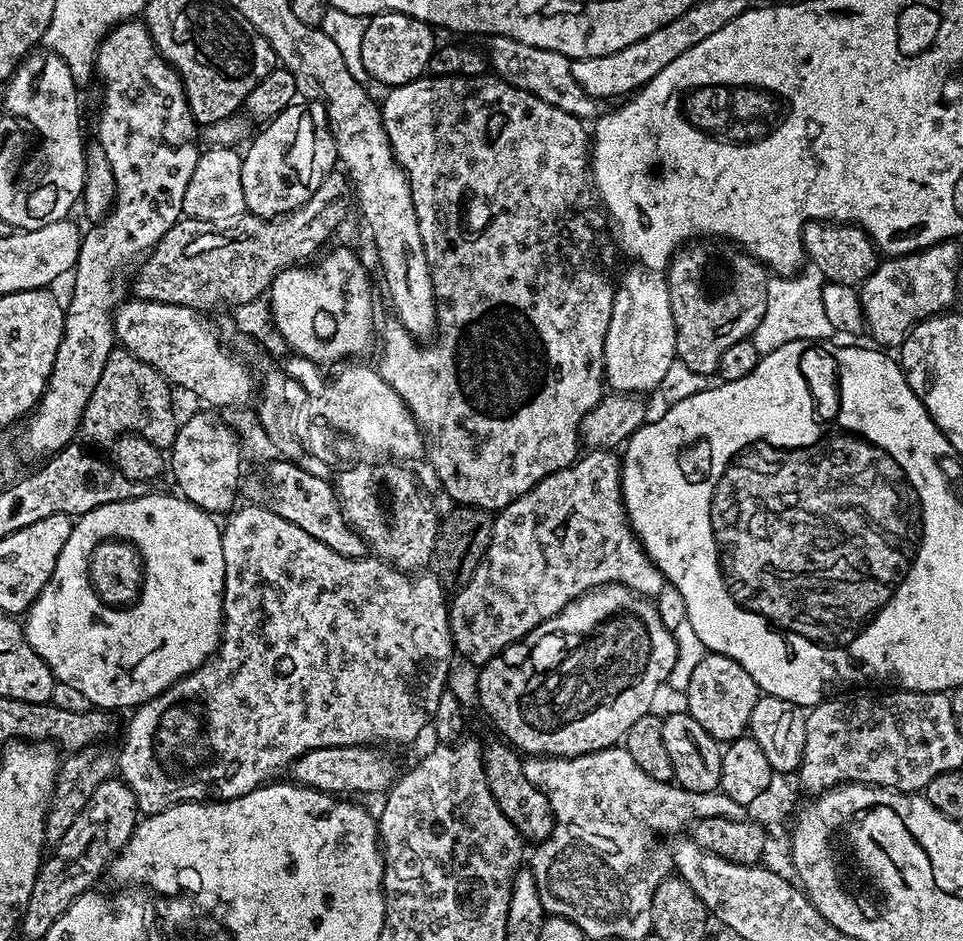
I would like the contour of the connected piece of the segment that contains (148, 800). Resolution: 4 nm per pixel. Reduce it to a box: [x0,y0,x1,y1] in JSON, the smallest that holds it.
[118,503,454,814]

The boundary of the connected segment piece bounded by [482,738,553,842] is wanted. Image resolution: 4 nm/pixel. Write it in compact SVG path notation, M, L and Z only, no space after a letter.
M496 738L493 744L485 743L482 751L486 782L490 786L490 794L494 794L494 802L498 802L502 814L506 814L508 821L518 829L525 841L545 840L552 833L552 811L548 808L548 799L544 797L543 792L538 791L525 778L521 753L500 738Z

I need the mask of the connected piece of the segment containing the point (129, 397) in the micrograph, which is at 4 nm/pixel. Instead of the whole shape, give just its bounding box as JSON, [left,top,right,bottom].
[83,350,178,450]

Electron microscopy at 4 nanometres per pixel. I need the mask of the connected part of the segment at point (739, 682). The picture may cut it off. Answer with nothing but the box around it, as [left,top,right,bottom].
[686,652,762,742]

